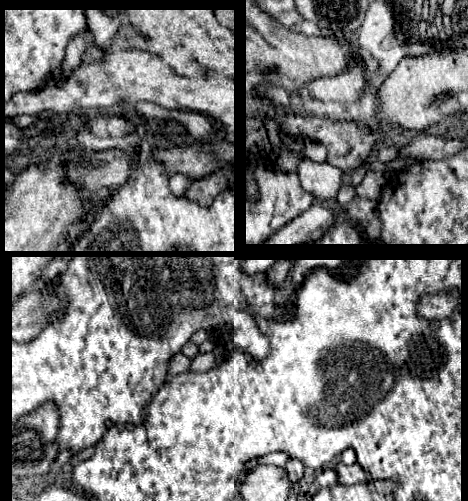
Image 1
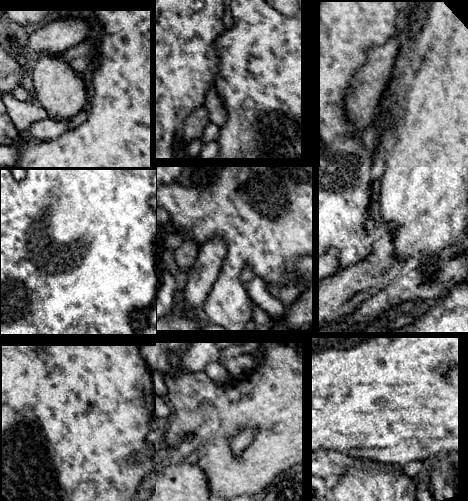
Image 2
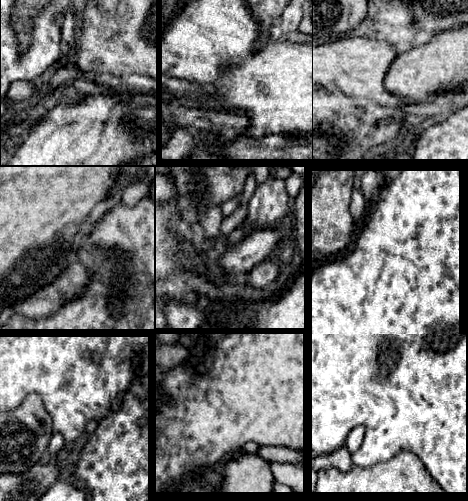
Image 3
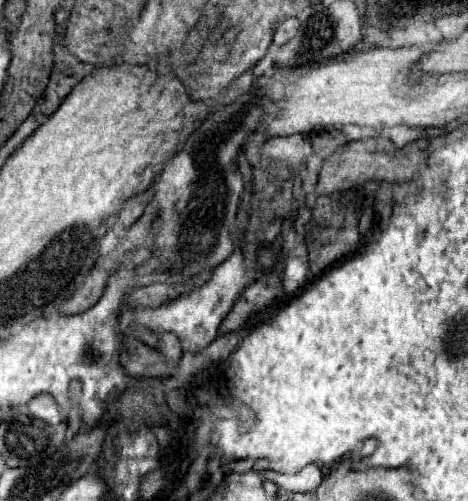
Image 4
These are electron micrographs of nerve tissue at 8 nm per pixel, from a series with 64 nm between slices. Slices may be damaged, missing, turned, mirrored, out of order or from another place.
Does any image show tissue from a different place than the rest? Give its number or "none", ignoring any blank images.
none

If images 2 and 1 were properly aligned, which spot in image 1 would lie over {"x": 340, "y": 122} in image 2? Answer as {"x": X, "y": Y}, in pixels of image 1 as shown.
{"x": 89, "y": 301}

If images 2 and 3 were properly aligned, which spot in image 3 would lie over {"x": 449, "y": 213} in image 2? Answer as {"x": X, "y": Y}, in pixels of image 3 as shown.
{"x": 46, "y": 151}

